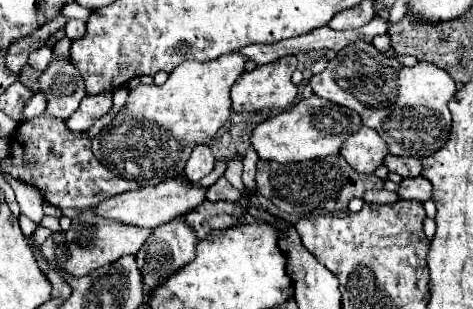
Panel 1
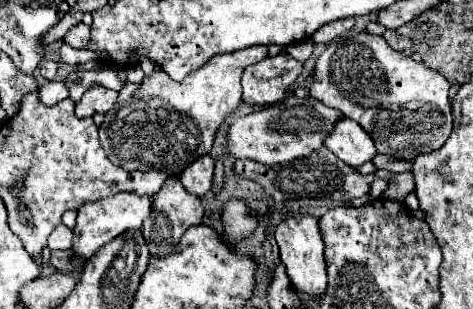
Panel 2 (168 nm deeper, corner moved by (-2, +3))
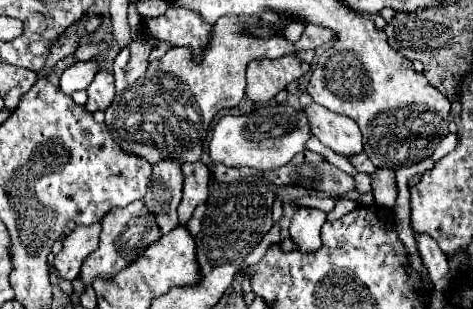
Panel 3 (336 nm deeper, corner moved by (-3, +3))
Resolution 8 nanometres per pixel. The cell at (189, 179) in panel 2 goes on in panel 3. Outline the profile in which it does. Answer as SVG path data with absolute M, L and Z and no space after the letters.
M187 162L183 166L183 200L177 208L179 222L185 226L193 214L193 210L209 198L209 178L211 172L203 162Z

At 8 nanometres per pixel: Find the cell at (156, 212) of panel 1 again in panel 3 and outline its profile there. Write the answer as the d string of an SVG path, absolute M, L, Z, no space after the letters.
M99 222L95 226L77 226L65 238L63 250L55 256L51 264L59 274L59 278L73 282L79 276L85 258L97 250L97 242L99 242Z

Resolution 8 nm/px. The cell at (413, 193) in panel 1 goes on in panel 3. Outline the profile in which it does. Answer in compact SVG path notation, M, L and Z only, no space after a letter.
M389 168L375 170L371 174L371 188L373 188L373 198L377 206L393 210L395 198L397 198L397 186L395 186L395 172Z

